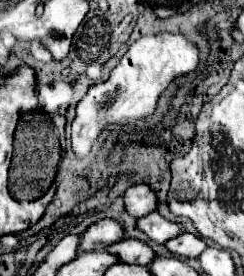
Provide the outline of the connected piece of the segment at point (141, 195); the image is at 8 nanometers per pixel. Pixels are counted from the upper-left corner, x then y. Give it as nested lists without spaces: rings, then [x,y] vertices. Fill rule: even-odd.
[[[143,183],[141,185],[131,185],[125,191],[123,199],[125,199],[125,211],[135,219],[145,217],[147,213],[155,211],[155,193]]]

